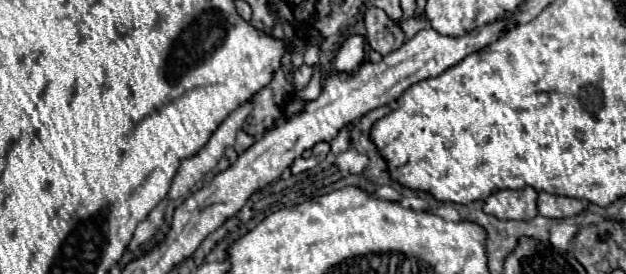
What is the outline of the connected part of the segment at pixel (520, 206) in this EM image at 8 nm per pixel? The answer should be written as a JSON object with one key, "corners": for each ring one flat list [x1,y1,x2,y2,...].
{"corners":[[531,187,519,191,497,191,483,201,483,211,497,219,529,221,537,215,537,191]]}

